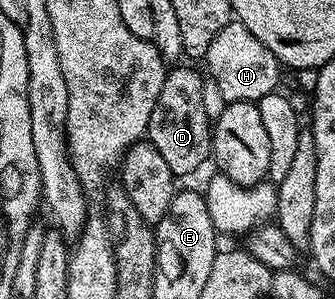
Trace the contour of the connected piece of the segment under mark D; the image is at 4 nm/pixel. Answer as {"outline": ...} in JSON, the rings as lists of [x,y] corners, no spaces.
{"outline":[[[186,63],[167,72],[164,87],[160,87],[156,107],[152,107],[152,119],[148,119],[146,128],[146,137],[150,144],[156,147],[156,151],[160,151],[161,157],[178,179],[182,179],[185,173],[196,172],[212,157],[212,117],[211,114],[206,114],[206,93],[202,90],[203,74],[199,73],[189,69]]]}

